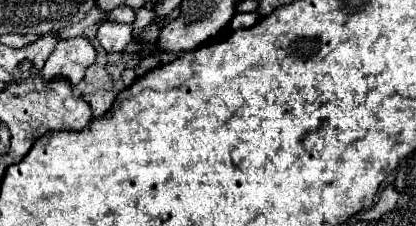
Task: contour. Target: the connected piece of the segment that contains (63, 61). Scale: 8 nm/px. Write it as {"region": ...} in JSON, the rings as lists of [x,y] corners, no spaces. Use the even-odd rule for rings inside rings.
{"region":[[[84,36],[72,40],[60,40],[54,52],[48,56],[40,76],[46,82],[54,78],[64,78],[72,86],[76,86],[84,78],[84,70],[94,62],[94,58],[96,52]]]}

